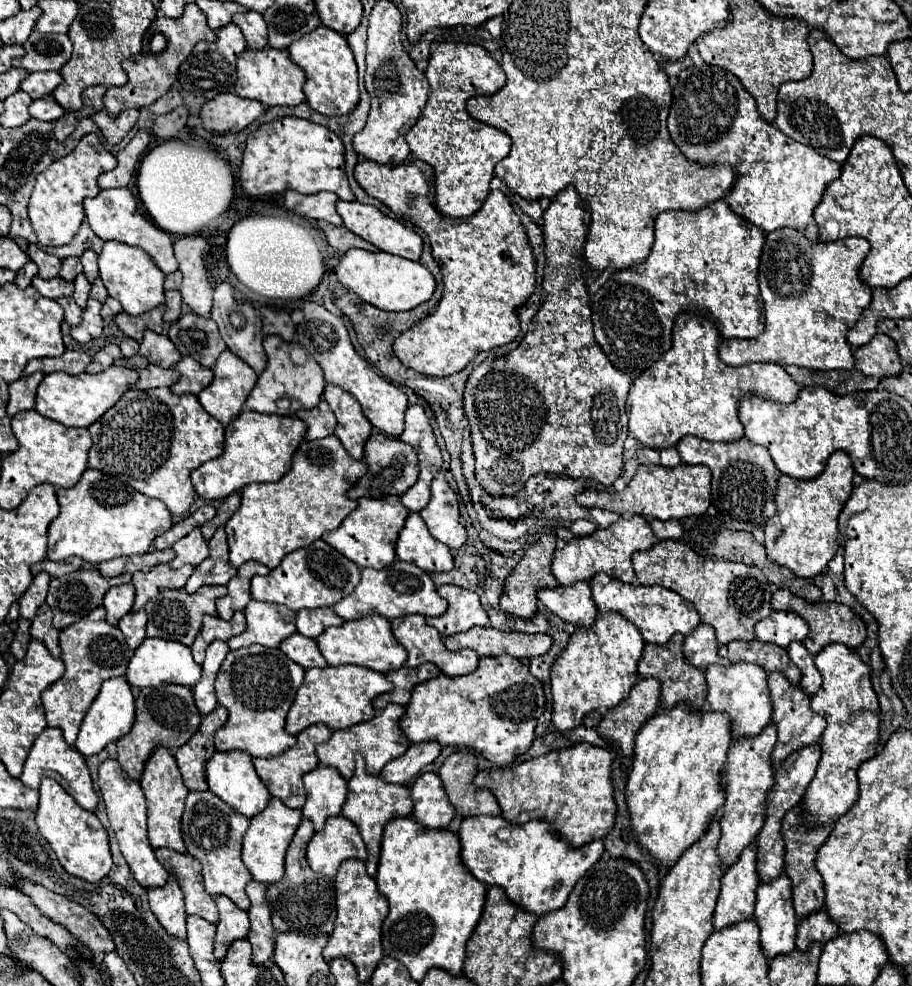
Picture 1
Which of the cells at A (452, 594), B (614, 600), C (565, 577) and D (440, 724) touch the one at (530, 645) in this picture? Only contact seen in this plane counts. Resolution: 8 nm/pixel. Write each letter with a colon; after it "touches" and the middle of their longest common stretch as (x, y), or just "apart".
A: touches (465, 631)
B: apart
C: apart
D: touches (500, 655)

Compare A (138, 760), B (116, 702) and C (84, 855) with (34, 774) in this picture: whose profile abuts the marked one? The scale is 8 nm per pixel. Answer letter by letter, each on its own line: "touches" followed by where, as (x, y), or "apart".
A: apart
B: touches (79, 751)
C: touches (65, 791)

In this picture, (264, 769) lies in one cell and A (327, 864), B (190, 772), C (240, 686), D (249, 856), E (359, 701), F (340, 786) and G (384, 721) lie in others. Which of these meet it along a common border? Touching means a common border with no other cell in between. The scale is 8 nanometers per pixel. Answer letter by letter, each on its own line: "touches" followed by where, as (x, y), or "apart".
A: apart
B: apart
C: touches (278, 754)
D: touches (284, 803)
E: touches (313, 724)
F: touches (304, 785)
G: touches (317, 744)

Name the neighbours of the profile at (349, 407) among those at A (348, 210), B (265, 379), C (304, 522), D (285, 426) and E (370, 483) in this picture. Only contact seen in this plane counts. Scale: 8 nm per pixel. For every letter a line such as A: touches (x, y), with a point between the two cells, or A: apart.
A: apart
B: touches (323, 390)
C: touches (345, 449)
D: apart
E: touches (364, 446)

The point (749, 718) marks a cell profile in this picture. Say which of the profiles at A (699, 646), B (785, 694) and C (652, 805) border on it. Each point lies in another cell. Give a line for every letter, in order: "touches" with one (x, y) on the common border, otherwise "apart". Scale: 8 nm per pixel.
A: touches (719, 665)
B: touches (769, 697)
C: touches (728, 720)

